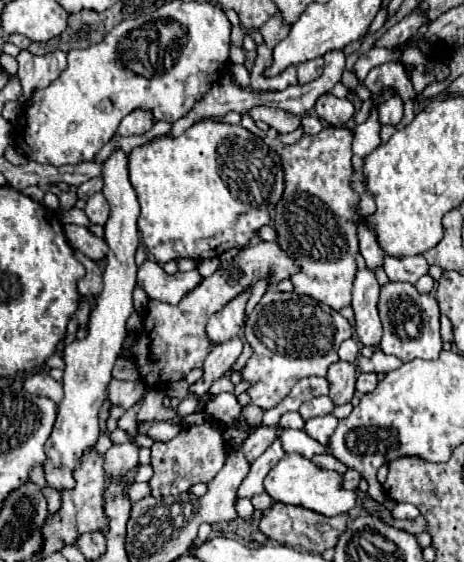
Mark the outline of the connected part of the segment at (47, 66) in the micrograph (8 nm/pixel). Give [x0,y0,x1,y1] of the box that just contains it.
[17,50,67,106]

